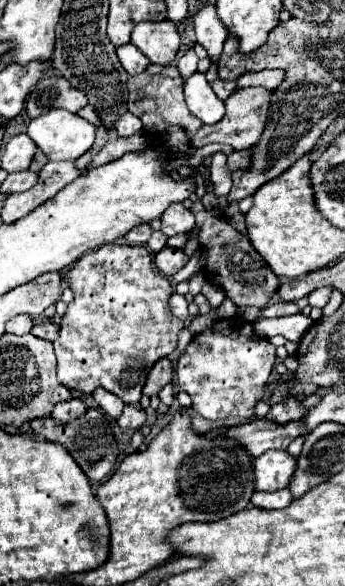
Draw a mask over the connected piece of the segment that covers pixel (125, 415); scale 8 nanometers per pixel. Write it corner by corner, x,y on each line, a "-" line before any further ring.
125,405
125,409
123,409
121,417
117,419
117,423
123,429
133,429
135,431
135,429
139,429
145,423
145,413
141,409
135,409
131,405

